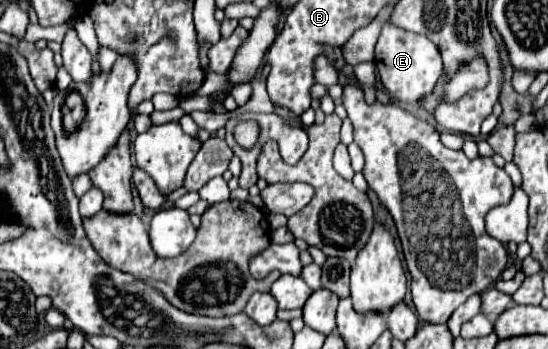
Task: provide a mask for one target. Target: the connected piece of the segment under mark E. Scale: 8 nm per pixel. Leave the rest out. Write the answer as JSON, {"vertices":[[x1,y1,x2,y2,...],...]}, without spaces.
{"vertices":[[385,24,379,34,379,40,375,46,375,66,379,70,385,90,393,96,393,100,405,102,417,108,421,108,423,100,435,90,435,84,441,78,441,70,443,70,441,54,429,38,415,32,405,32,389,24]]}

